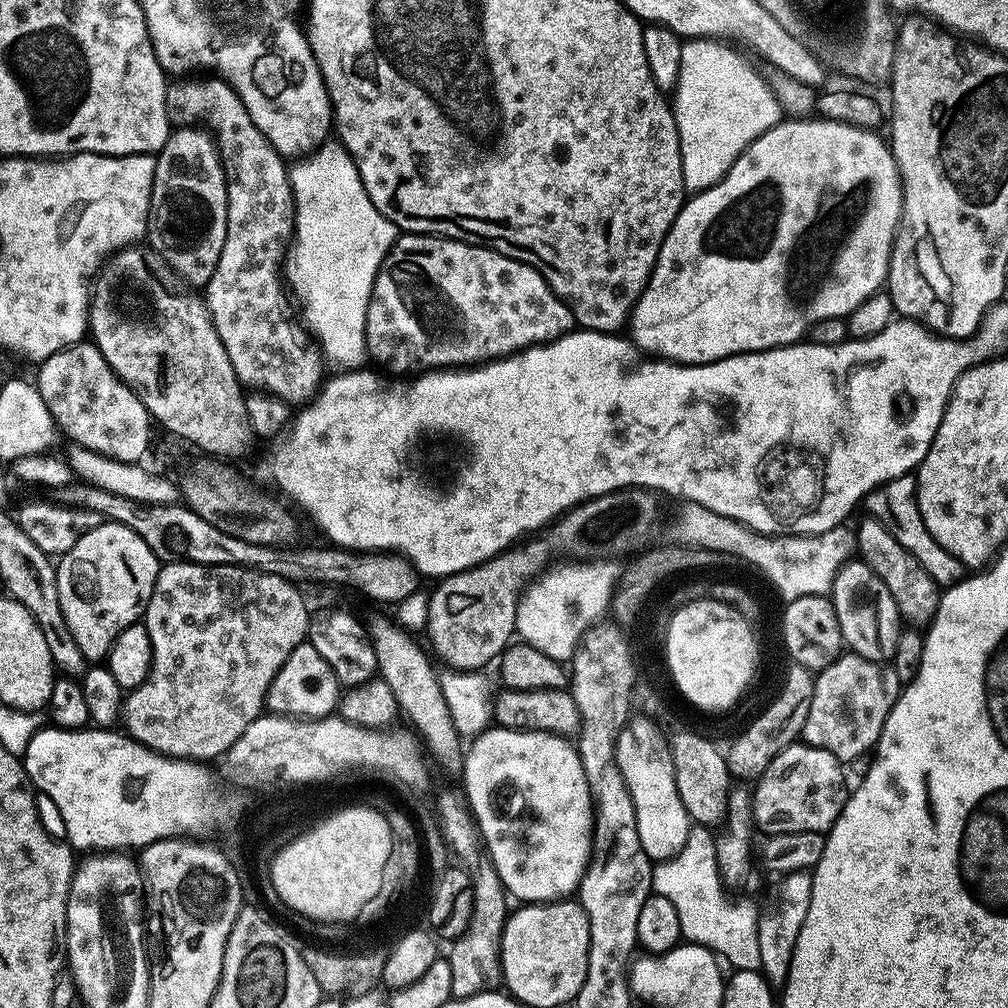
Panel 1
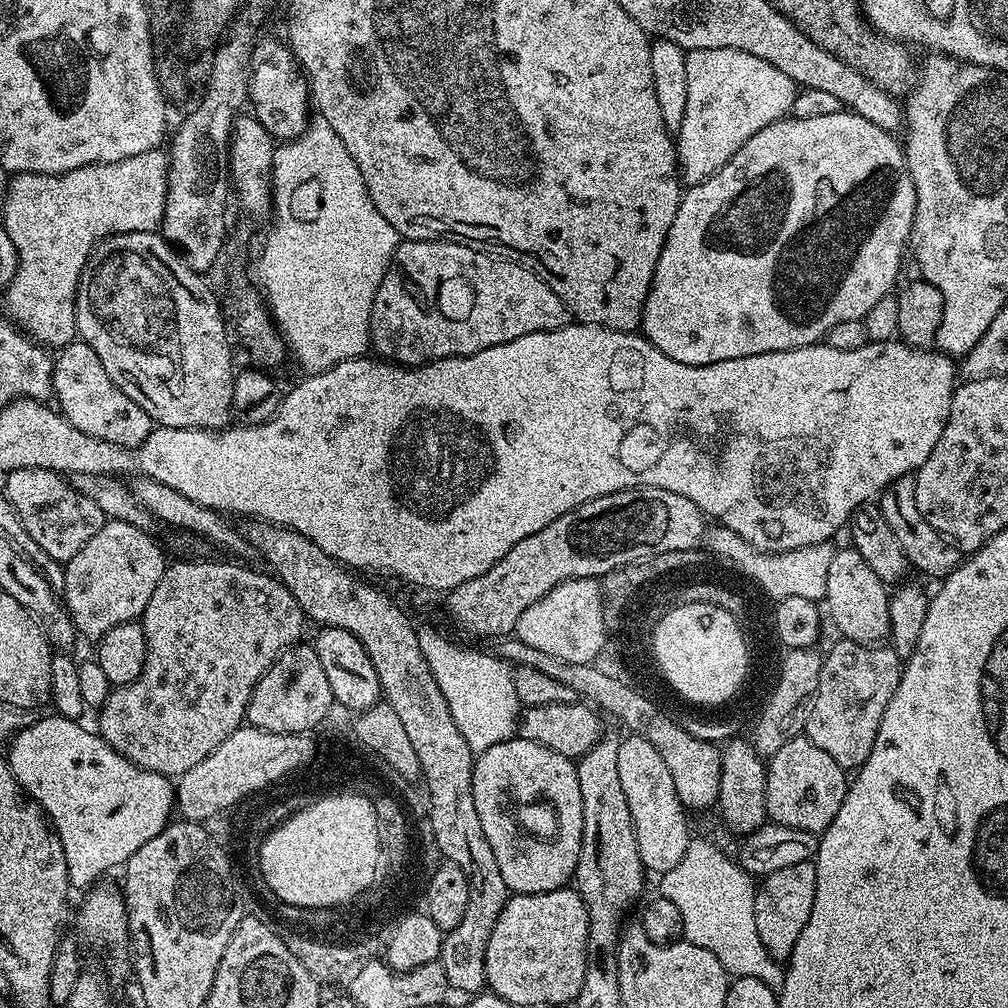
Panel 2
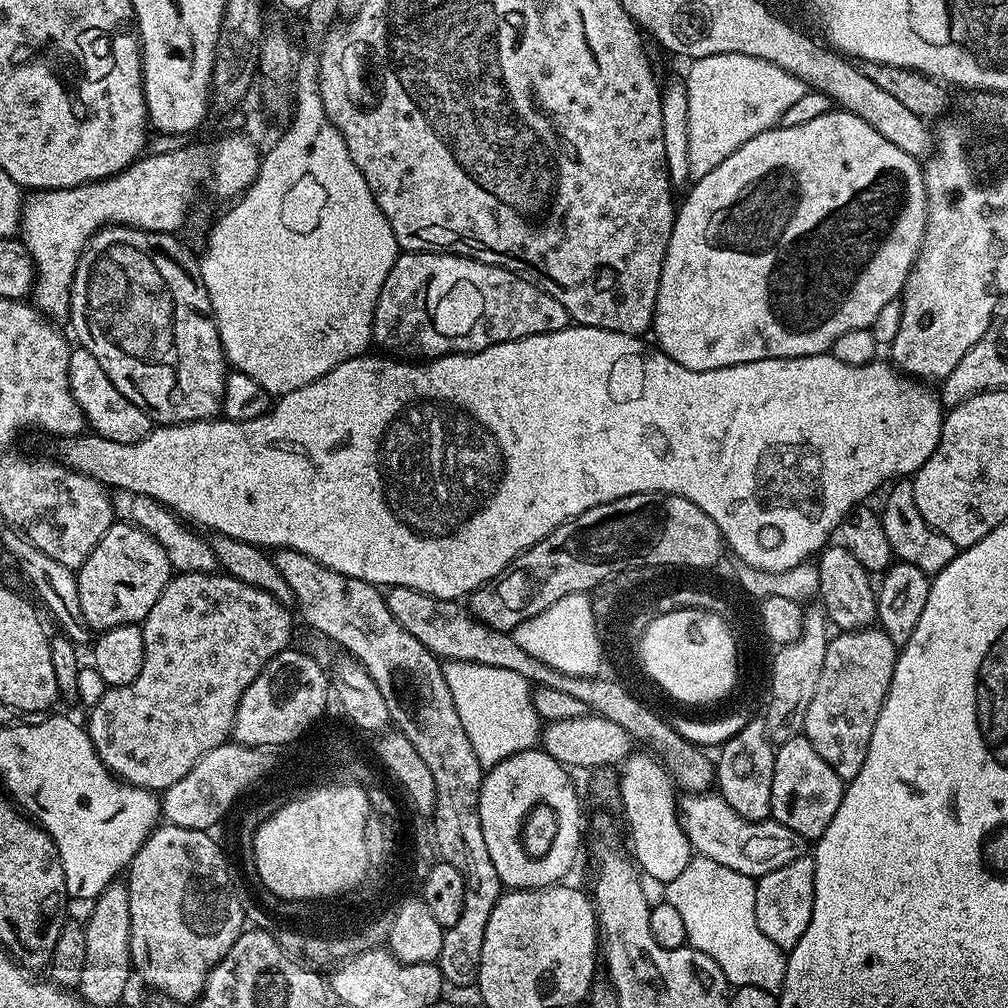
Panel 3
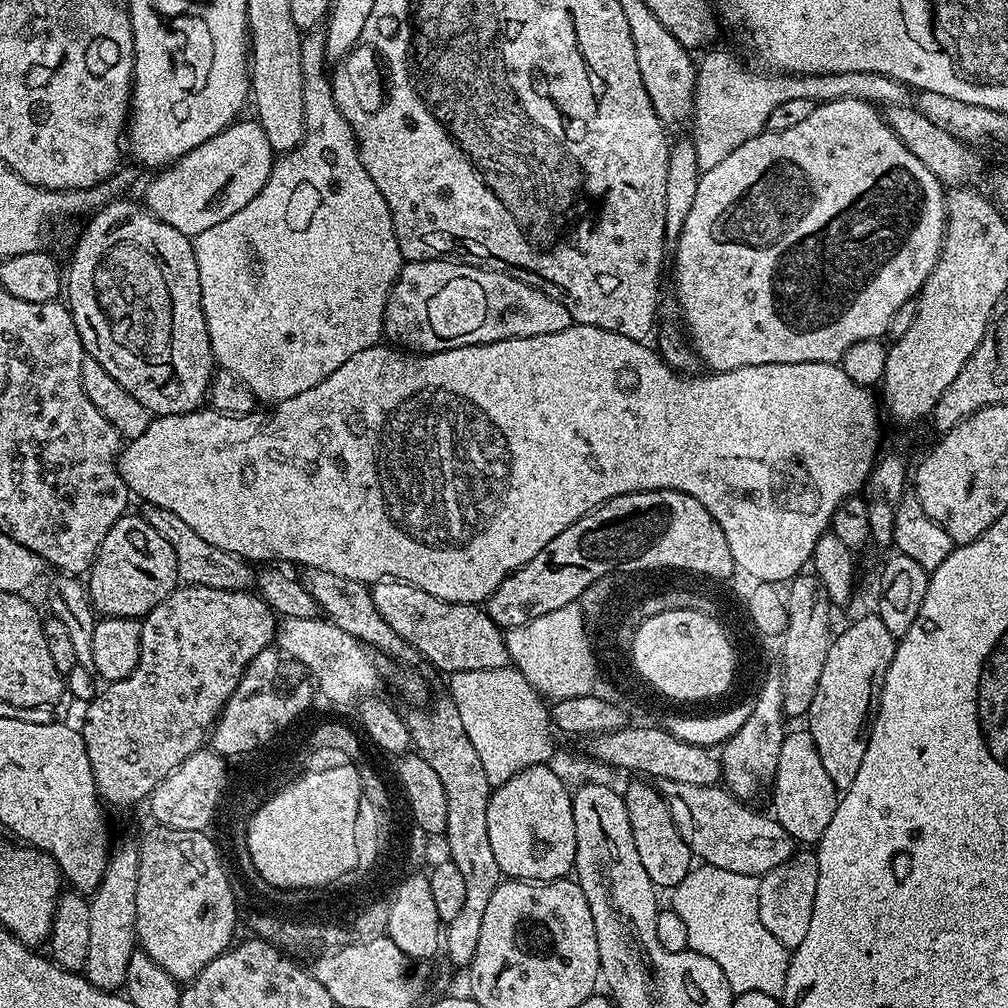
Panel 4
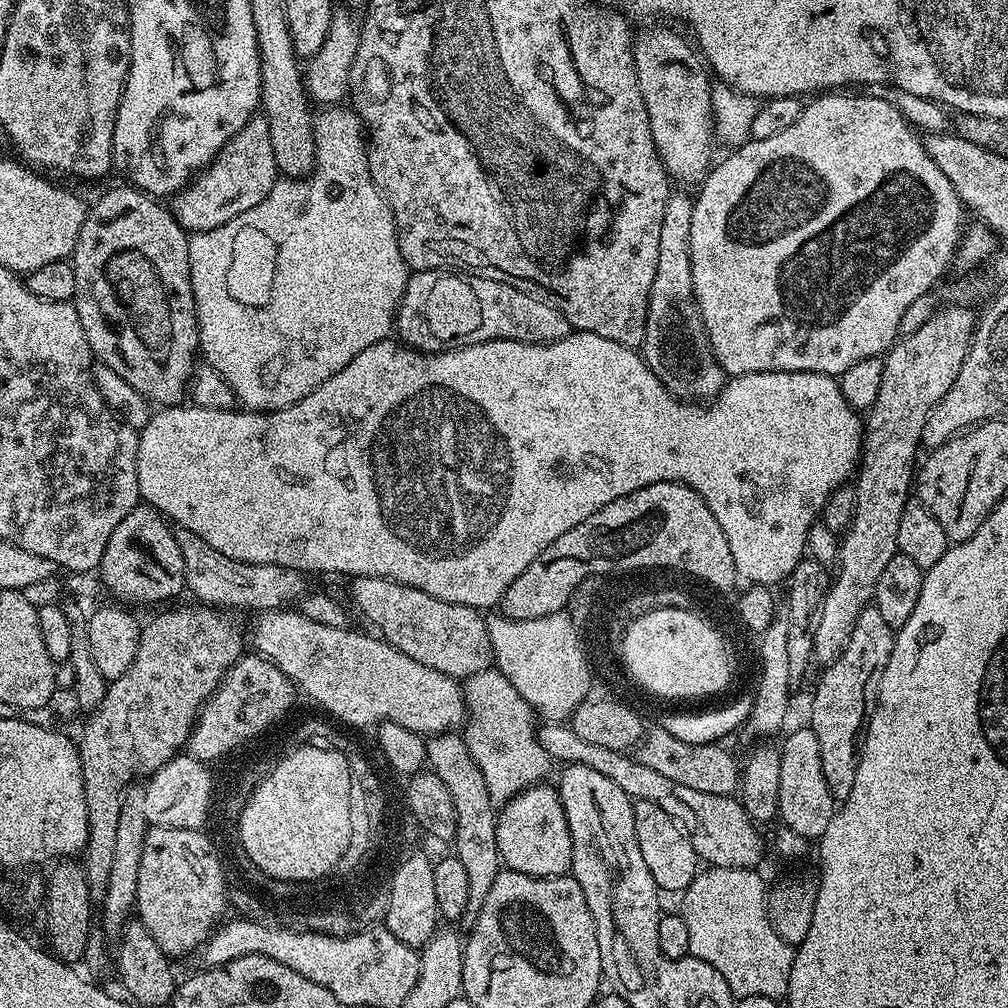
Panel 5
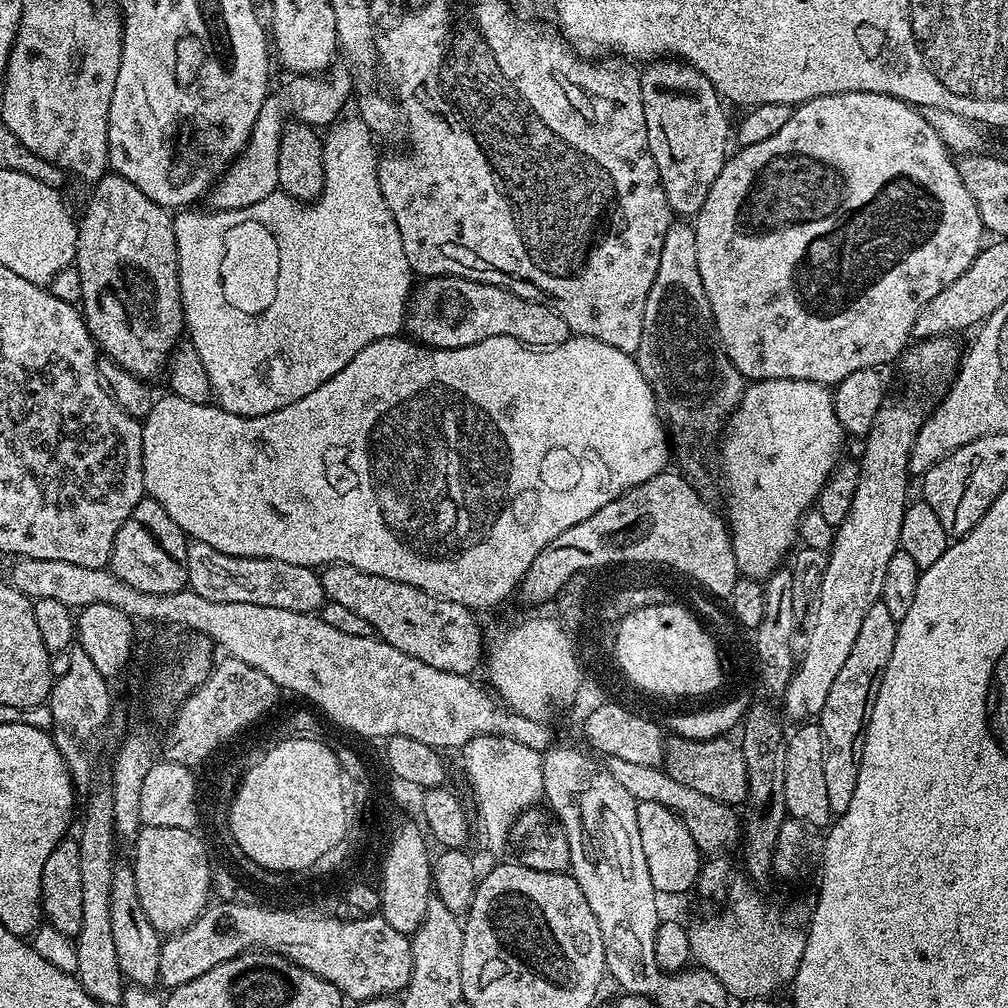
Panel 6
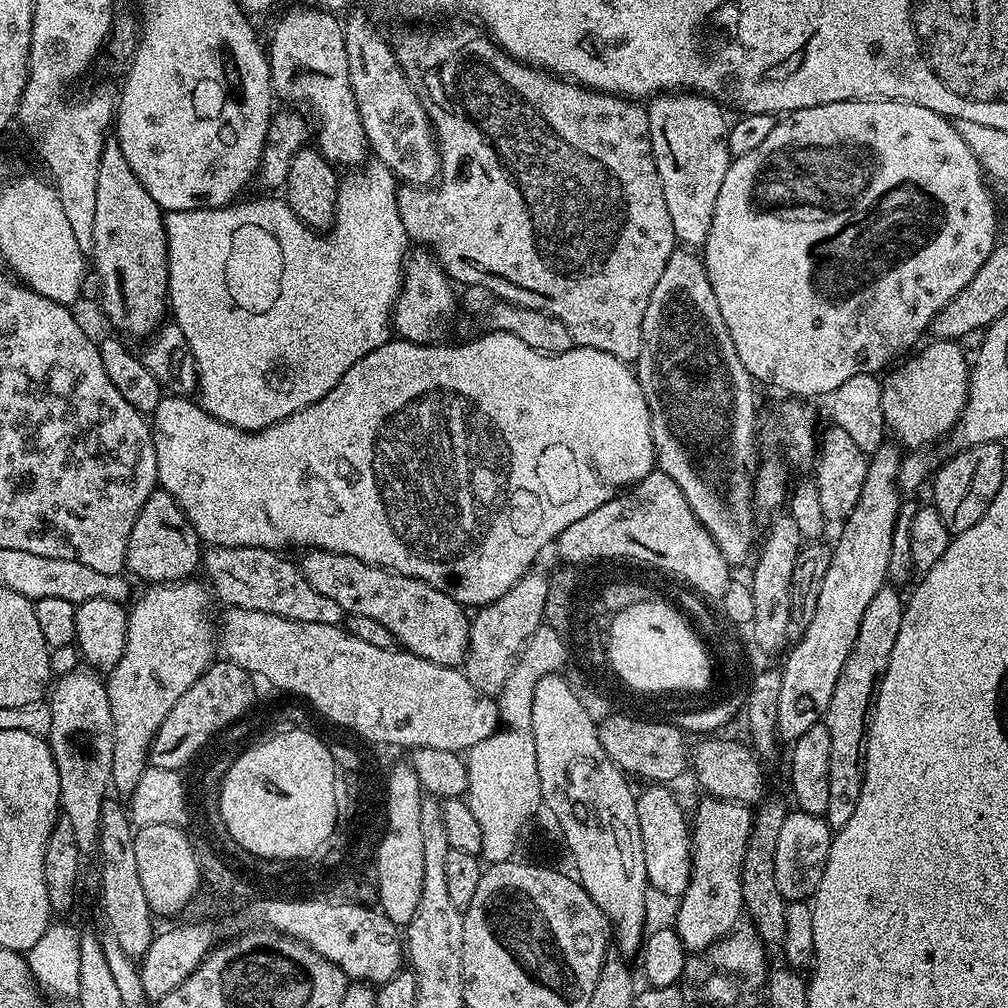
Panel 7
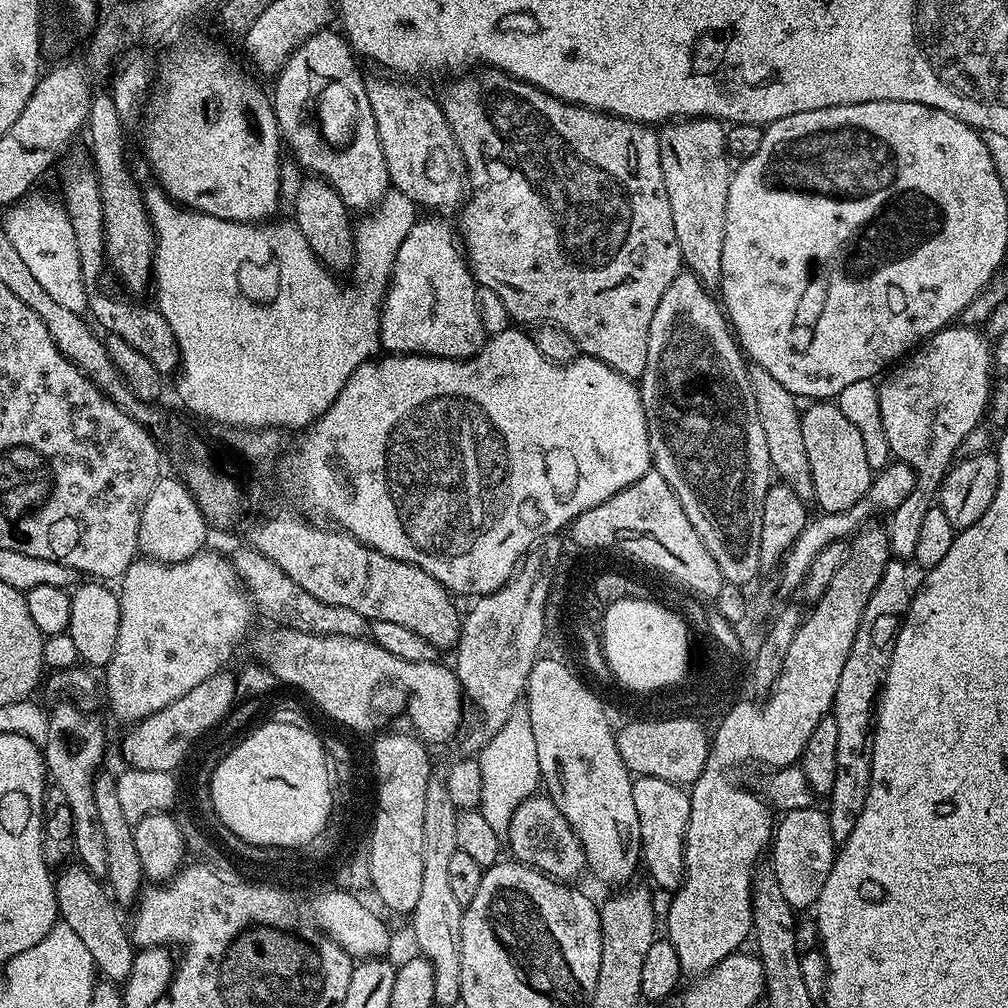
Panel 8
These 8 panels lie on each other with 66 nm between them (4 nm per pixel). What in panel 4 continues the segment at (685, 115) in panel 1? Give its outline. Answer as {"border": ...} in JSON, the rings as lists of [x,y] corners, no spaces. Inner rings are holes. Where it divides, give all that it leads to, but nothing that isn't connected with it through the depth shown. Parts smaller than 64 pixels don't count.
{"border":[[[712,52],[704,60],[701,59],[696,76],[696,94],[693,104],[696,136],[694,143],[698,154],[698,166],[701,170],[718,166],[729,154],[734,154],[742,142],[750,142],[750,138],[760,135],[766,129],[766,118],[779,103],[790,102],[790,98],[806,98],[813,102],[826,100],[864,100],[868,104],[887,106],[890,104],[909,104],[914,100],[909,87],[886,74],[877,72],[847,72],[841,76],[794,76],[791,74],[766,74],[752,72],[736,59],[724,52]]]}

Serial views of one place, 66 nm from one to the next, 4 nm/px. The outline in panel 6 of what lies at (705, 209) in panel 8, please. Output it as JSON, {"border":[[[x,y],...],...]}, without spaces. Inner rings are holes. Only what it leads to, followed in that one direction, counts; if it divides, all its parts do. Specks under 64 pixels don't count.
{"border":[[[661,58],[645,63],[643,68],[639,77],[642,114],[646,114],[646,138],[650,142],[650,154],[654,154],[654,162],[658,166],[666,202],[677,217],[694,218],[702,210],[702,202],[706,202],[706,194],[710,194],[714,178],[722,174],[722,166],[730,152],[730,120],[728,124],[728,116],[724,113],[725,101],[697,68],[682,60]]]}

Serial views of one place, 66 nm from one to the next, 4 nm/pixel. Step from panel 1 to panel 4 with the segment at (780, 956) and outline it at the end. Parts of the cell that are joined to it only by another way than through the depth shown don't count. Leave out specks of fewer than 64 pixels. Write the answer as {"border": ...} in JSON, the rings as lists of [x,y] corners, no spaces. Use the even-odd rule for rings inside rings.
{"border":[[[808,848],[800,851],[795,853],[793,859],[768,871],[759,879],[759,920],[778,942],[790,950],[797,948],[806,938],[813,914],[814,894],[817,892],[818,862],[815,851]]]}

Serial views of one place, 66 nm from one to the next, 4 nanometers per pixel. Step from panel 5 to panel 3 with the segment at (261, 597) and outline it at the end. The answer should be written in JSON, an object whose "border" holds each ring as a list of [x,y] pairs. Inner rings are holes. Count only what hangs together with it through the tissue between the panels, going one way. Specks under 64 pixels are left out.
{"border":[[[116,490],[111,493],[112,515],[117,521],[133,524],[150,534],[166,550],[173,569],[182,572],[216,572],[218,561],[211,543],[198,536],[181,517],[164,504],[159,504],[146,494],[134,494],[134,490]]]}

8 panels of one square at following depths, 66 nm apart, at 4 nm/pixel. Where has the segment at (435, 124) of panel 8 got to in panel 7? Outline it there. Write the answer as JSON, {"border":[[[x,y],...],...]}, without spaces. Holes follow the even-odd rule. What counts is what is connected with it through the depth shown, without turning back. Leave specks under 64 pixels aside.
{"border":[[[351,12],[342,20],[346,62],[350,66],[350,86],[354,90],[371,155],[376,155],[373,157],[385,164],[397,181],[408,186],[431,185],[440,175],[440,150],[436,147],[436,133],[428,120],[424,103],[400,69],[393,45],[388,45],[376,33],[366,13]]]}

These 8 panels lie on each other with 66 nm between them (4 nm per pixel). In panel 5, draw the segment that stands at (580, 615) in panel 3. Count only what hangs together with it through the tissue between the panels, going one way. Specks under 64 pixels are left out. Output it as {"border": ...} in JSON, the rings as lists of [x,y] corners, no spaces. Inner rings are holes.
{"border":[[[492,614],[487,617],[490,646],[494,668],[510,680],[511,686],[529,703],[537,717],[543,712],[565,712],[571,717],[574,709],[589,695],[588,687],[594,681],[593,673],[588,673],[590,660],[582,658],[577,647],[575,632],[562,616],[550,614],[548,618],[531,619],[520,622],[507,620],[502,614]]]}

